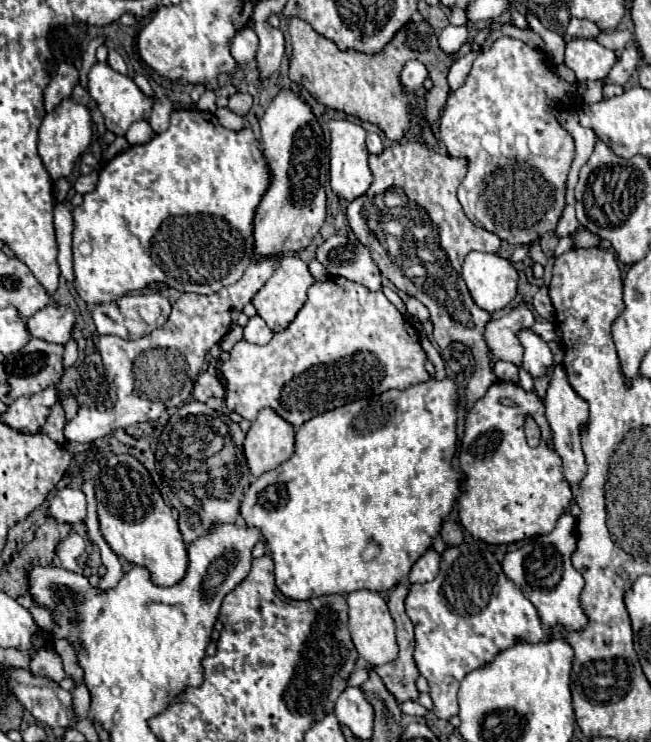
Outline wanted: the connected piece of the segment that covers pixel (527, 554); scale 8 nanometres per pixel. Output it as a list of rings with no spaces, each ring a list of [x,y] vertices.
[[[563,513],[557,521],[557,527],[553,533],[535,537],[523,547],[511,551],[503,559],[503,571],[505,575],[523,591],[523,595],[537,607],[541,623],[547,627],[561,625],[565,631],[581,631],[587,625],[587,615],[581,609],[579,593],[583,589],[583,577],[581,573],[571,565],[571,555],[575,553],[577,543],[577,529],[575,529],[575,517]]]

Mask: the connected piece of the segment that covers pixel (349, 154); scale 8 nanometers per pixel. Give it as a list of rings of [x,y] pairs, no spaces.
[[[339,119],[339,121],[331,121],[329,123],[329,131],[331,131],[331,171],[329,171],[329,185],[333,189],[333,193],[341,199],[347,199],[347,201],[353,201],[357,197],[361,197],[369,185],[373,183],[373,175],[371,175],[371,169],[369,169],[369,153],[367,153],[367,147],[365,147],[365,137],[367,137],[367,131],[349,121],[349,119]]]

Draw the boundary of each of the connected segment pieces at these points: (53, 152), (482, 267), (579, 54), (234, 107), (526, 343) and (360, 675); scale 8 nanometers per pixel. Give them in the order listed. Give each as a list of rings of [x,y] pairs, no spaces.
[[[63,99],[55,111],[45,115],[41,129],[39,129],[39,155],[43,159],[43,165],[47,167],[51,179],[67,177],[73,171],[75,161],[81,157],[81,153],[89,147],[93,137],[91,129],[91,113],[83,103],[69,99]]]
[[[471,251],[463,261],[463,279],[475,303],[491,313],[507,307],[517,295],[519,273],[497,253]]]
[[[571,39],[565,49],[565,65],[575,71],[577,81],[605,79],[617,57],[595,39]]]
[[[239,93],[239,95],[233,95],[233,97],[229,97],[229,109],[233,111],[233,113],[237,113],[237,115],[245,115],[249,109],[251,109],[251,105],[253,105],[253,97],[249,95],[249,93]]]
[[[523,329],[519,333],[519,341],[525,347],[525,355],[523,355],[523,369],[533,377],[543,377],[547,373],[547,369],[553,365],[553,355],[551,349],[547,347],[547,343],[535,335],[531,329]]]
[[[366,665],[362,668],[357,668],[350,675],[350,678],[347,680],[348,686],[360,686],[367,681],[369,677],[368,668],[370,665]]]

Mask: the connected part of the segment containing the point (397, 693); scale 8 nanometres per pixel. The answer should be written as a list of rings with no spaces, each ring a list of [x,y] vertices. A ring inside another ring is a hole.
[[[399,583],[389,593],[389,611],[397,625],[397,643],[399,643],[399,655],[391,663],[377,665],[375,673],[381,677],[387,691],[395,697],[395,701],[401,705],[405,701],[417,701],[419,691],[415,687],[415,681],[419,677],[419,669],[413,661],[413,623],[405,615],[403,601],[407,597],[407,583]]]

